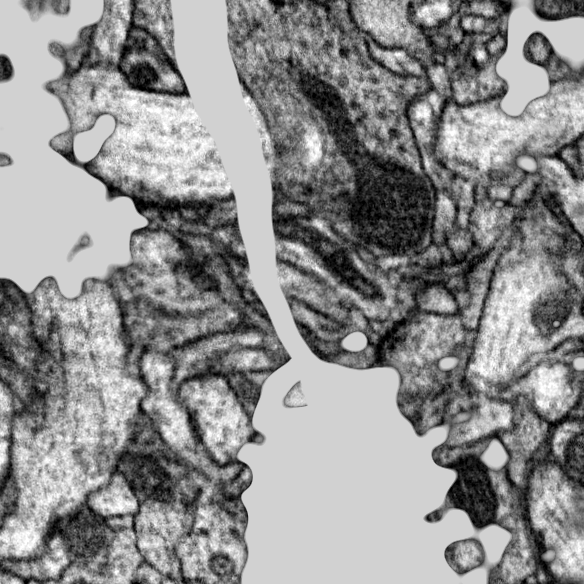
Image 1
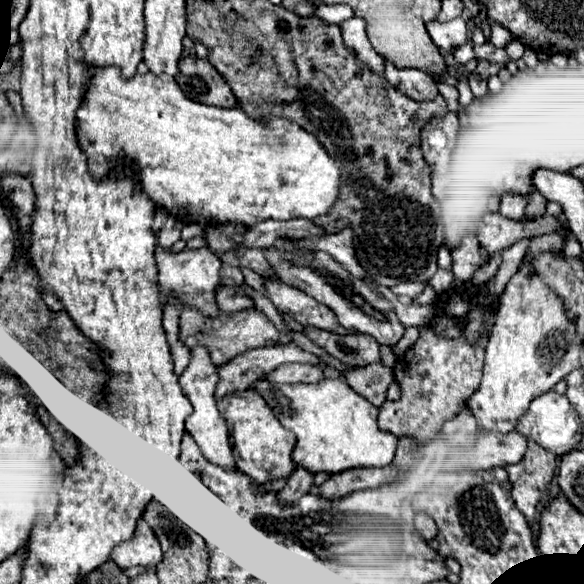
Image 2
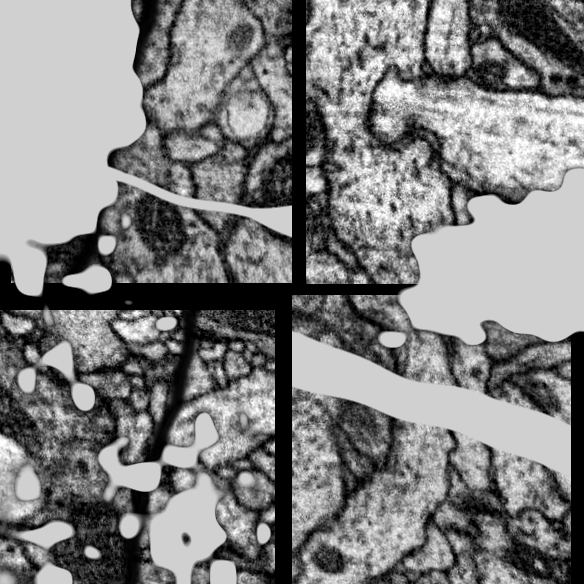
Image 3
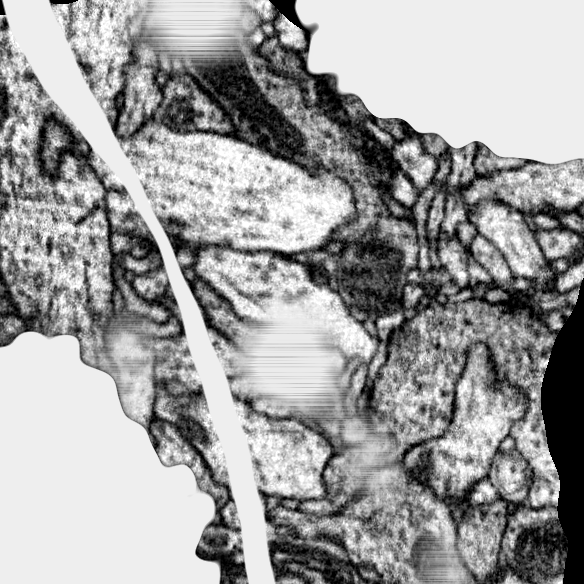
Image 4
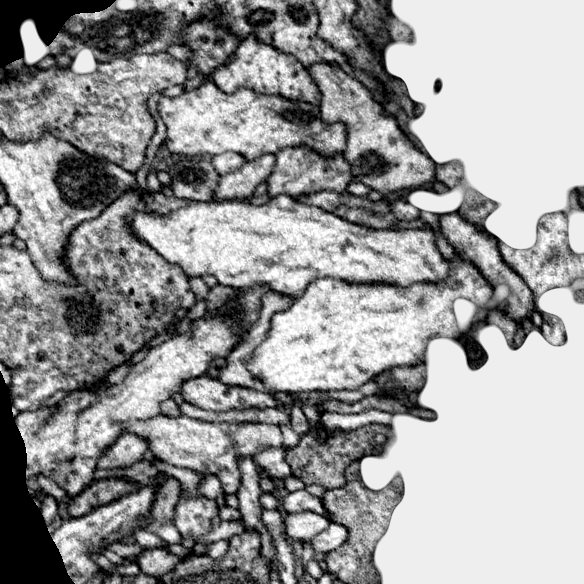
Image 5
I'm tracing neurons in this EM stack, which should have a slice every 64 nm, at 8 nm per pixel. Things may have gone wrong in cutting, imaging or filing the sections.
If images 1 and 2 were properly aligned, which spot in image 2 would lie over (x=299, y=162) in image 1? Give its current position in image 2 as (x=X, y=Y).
(x=302, y=196)

